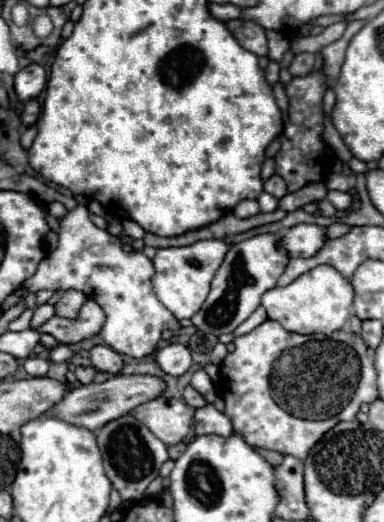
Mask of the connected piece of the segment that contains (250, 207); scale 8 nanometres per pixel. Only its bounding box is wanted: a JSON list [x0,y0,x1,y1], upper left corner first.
[232,201,260,219]

